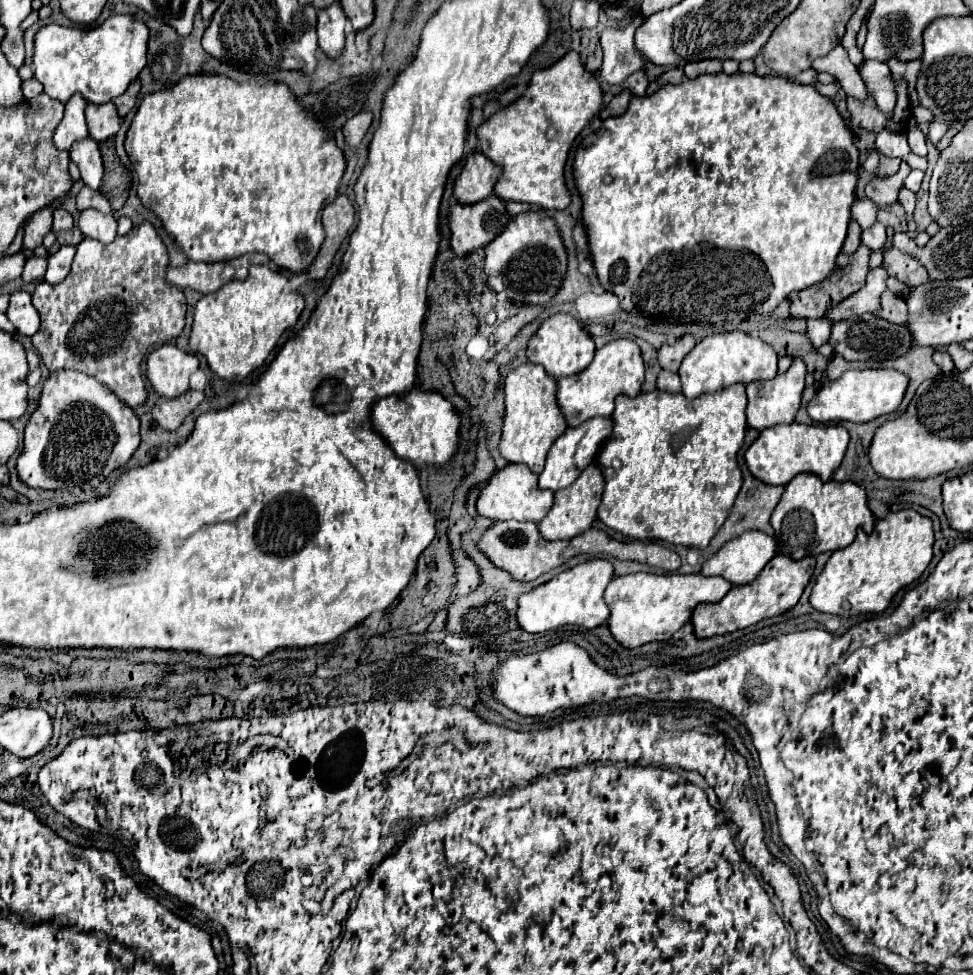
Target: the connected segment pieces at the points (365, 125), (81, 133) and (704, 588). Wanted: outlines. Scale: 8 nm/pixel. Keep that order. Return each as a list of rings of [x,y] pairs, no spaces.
[[[362,110],[360,114],[356,114],[354,118],[350,118],[350,120],[344,124],[344,128],[342,128],[346,146],[352,148],[352,146],[360,144],[360,140],[362,140],[364,134],[368,132],[370,124],[372,124],[372,114],[370,114],[370,112],[364,112],[364,110]]]
[[[72,96],[64,108],[64,118],[54,134],[54,146],[58,150],[68,150],[74,142],[84,140],[88,136],[84,122],[86,102],[82,96]]]
[[[628,574],[616,576],[606,592],[604,602],[610,608],[608,628],[612,636],[626,648],[638,648],[648,642],[668,640],[686,622],[690,622],[692,612],[702,602],[720,602],[732,584],[720,576],[706,578],[702,574]]]

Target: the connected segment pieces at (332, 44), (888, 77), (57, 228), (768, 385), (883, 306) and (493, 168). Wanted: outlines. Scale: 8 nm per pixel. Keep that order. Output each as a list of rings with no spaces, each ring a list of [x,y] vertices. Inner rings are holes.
[[[340,4],[318,12],[318,46],[330,60],[338,58],[344,50],[344,26],[346,18]]]
[[[866,60],[860,70],[862,80],[866,82],[868,92],[876,98],[876,104],[880,112],[886,116],[892,116],[894,106],[896,106],[896,82],[892,78],[892,72],[886,64],[880,64],[876,60]]]
[[[58,208],[54,210],[54,224],[52,224],[52,232],[58,234],[58,232],[64,232],[68,228],[74,228],[74,218],[68,210],[64,208]]]
[[[794,358],[788,372],[778,374],[776,378],[768,382],[752,382],[746,386],[748,394],[748,426],[756,430],[766,430],[776,424],[792,424],[796,420],[796,412],[802,402],[802,390],[804,390],[804,376],[806,376],[806,364],[802,358]]]
[[[886,292],[886,296],[882,296],[880,302],[880,312],[882,318],[896,322],[896,324],[906,324],[908,322],[908,306],[906,300],[900,296],[894,296],[892,292]]]
[[[480,152],[466,156],[462,174],[454,184],[454,196],[460,204],[476,204],[494,194],[494,186],[502,176],[502,168]]]

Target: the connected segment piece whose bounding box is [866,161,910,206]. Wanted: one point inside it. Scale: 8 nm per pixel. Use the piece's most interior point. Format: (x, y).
(884, 191)

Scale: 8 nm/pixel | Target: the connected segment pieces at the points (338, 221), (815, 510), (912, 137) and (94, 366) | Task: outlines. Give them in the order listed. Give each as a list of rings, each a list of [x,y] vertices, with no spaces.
[[[336,196],[334,202],[330,202],[322,212],[322,224],[326,238],[322,242],[320,254],[314,260],[314,264],[308,270],[310,278],[322,278],[328,270],[328,262],[332,262],[336,250],[340,248],[342,240],[348,236],[352,224],[354,224],[354,206],[346,196]]]
[[[798,474],[794,476],[794,480],[790,480],[790,484],[786,484],[786,492],[782,494],[780,504],[776,506],[770,522],[774,528],[774,540],[778,544],[778,552],[788,558],[800,560],[806,556],[818,556],[820,552],[834,552],[846,548],[848,544],[852,544],[858,528],[862,528],[864,532],[872,532],[876,520],[868,508],[866,492],[858,484],[834,482],[834,480],[822,482],[816,474]]]
[[[918,128],[908,132],[908,144],[916,156],[926,156],[926,136]]]
[[[144,222],[134,226],[126,236],[116,238],[110,244],[84,238],[72,260],[70,274],[56,286],[40,282],[32,294],[32,304],[40,314],[40,328],[32,336],[44,366],[48,372],[60,372],[66,368],[84,372],[108,386],[124,404],[136,408],[146,400],[148,388],[142,374],[144,352],[160,342],[170,342],[184,328],[186,318],[186,296],[182,290],[172,288],[164,282],[164,270],[168,264],[168,252],[156,230]]]

